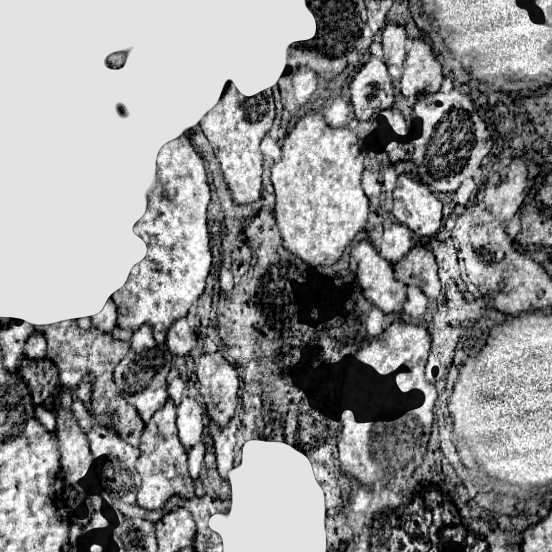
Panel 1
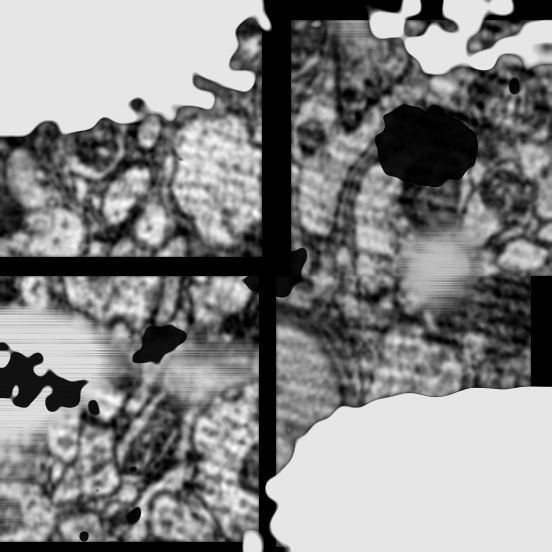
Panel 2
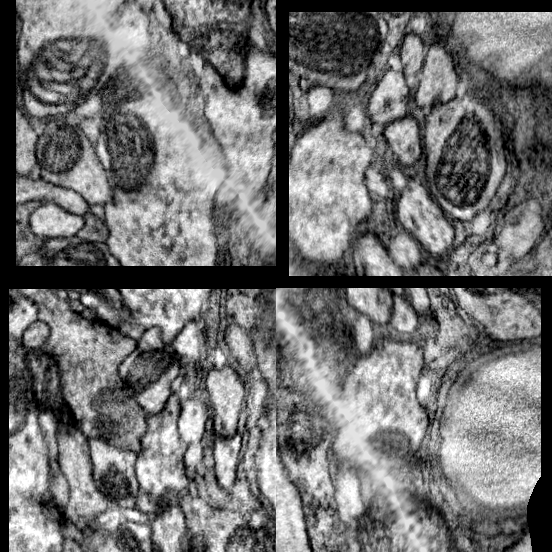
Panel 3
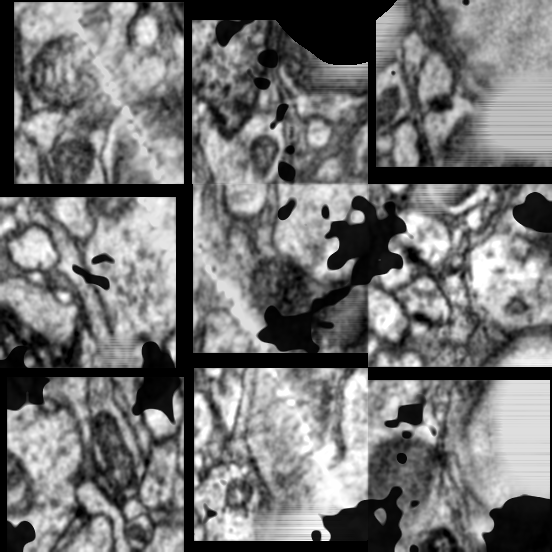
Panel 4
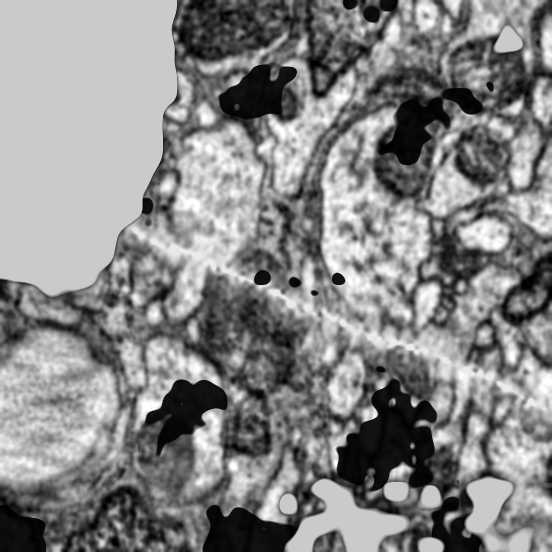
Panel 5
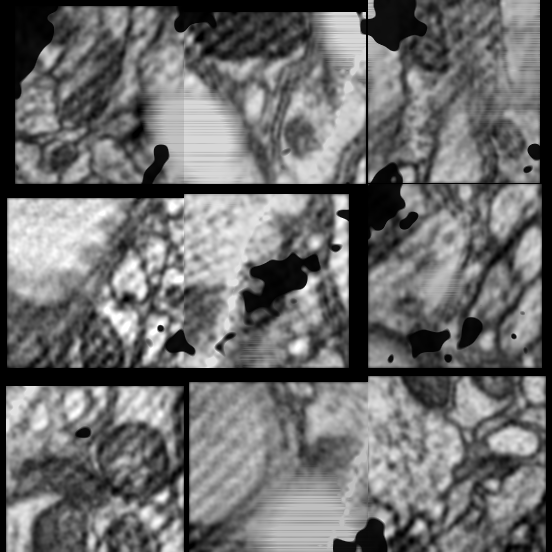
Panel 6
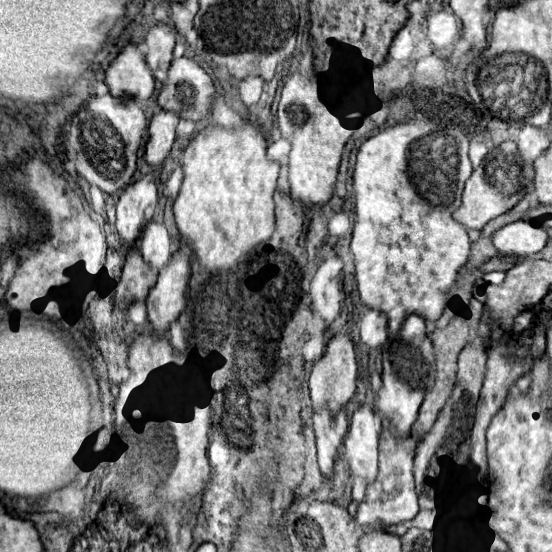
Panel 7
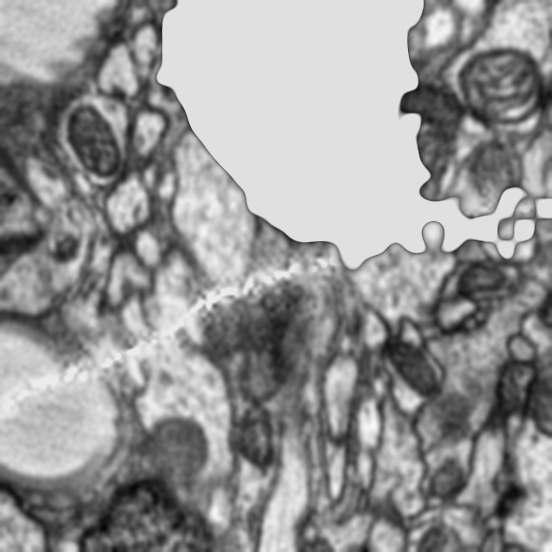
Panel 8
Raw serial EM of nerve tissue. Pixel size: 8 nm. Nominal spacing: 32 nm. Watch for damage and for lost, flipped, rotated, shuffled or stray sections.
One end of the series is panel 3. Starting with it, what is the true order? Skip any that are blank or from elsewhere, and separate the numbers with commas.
3, 8, 1, 5, 6, 7, 2, 4

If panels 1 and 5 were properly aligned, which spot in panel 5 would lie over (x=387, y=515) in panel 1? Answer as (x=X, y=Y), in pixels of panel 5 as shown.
(x=171, y=521)

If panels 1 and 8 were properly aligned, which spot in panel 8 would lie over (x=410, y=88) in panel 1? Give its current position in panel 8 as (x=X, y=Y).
(x=130, y=90)

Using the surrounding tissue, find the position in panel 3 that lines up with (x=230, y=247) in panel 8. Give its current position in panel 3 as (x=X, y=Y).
(x=312, y=231)

